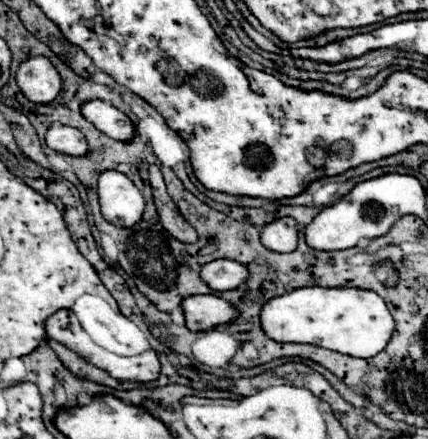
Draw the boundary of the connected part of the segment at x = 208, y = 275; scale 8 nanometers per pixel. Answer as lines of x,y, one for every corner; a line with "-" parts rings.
216,259
202,267
200,277
214,291
228,291
228,289
236,289
240,283
248,279
248,269
232,259

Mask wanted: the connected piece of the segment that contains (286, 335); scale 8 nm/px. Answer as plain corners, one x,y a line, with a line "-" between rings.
302,287
270,299
260,313
264,333
278,343
310,343
350,357
374,357
390,341
394,319
374,291
350,287

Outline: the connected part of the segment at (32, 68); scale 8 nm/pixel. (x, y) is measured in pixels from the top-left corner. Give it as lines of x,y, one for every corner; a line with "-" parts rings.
30,57
20,63
16,83
34,103
50,103
62,91
62,79
48,57

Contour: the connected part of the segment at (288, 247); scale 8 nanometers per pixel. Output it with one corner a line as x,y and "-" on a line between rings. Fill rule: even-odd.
292,217
276,219
262,227
262,245
276,253
290,253
298,243
298,227

